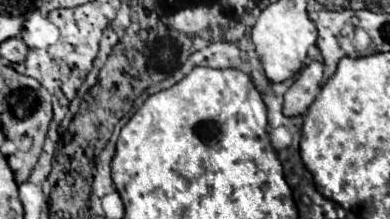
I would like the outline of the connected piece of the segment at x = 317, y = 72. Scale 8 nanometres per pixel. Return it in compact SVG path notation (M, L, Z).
M312 61L310 65L306 65L300 71L300 75L294 81L294 85L284 95L284 115L286 117L306 115L308 107L314 103L314 99L320 93L322 69L324 69L322 63Z

